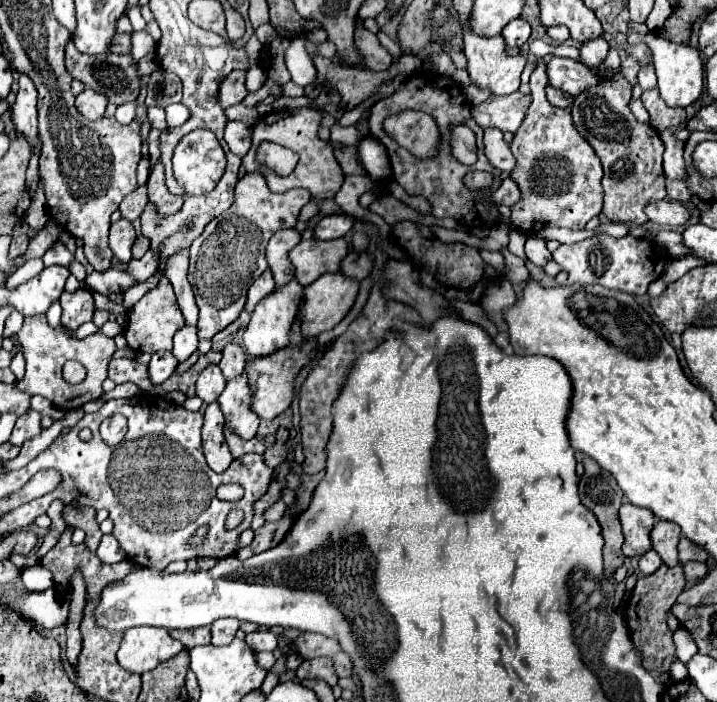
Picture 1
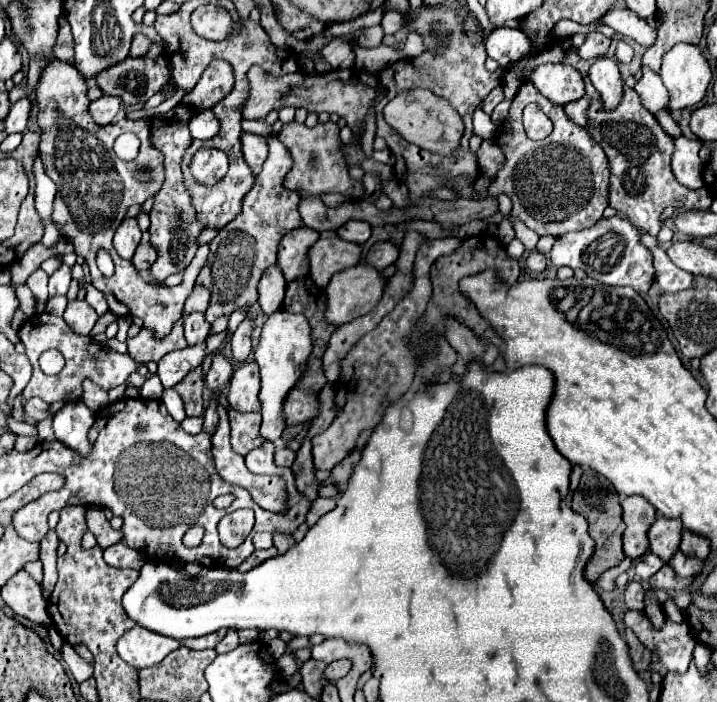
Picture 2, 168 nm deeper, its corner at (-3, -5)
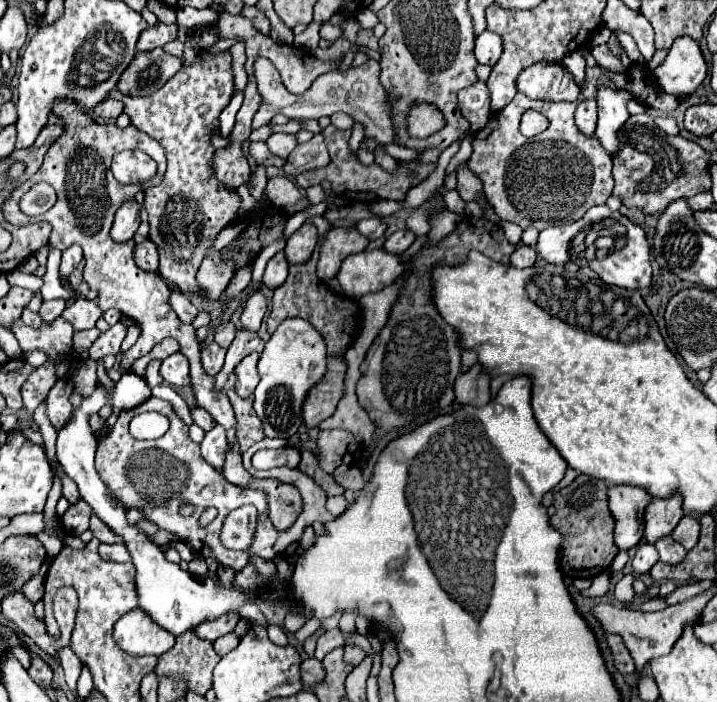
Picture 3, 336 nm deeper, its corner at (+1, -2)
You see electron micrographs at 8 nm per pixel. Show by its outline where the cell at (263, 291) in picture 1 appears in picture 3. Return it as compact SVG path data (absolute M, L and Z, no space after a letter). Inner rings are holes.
M278 252L270 258L268 266L266 266L266 272L264 272L264 278L262 282L268 286L268 288L278 288L280 284L284 284L286 276L288 276L288 260L284 256L284 252Z

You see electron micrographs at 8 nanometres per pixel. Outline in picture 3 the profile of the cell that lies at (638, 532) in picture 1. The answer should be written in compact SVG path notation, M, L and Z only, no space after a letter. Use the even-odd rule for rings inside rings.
M612 486L608 488L608 508L614 516L616 528L614 538L620 550L630 550L638 546L644 532L644 508L650 504L652 496L644 488L632 486Z

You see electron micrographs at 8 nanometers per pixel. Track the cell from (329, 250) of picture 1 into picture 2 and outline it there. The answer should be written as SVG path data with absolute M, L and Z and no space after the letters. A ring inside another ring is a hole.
M340 237L318 239L314 247L308 249L310 277L318 287L324 289L334 273L358 265L360 255L362 255L362 247L358 243L350 243Z

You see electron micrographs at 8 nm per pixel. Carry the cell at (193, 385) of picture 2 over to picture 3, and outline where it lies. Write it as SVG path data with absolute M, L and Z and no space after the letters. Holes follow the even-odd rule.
M198 406L192 408L192 418L194 418L194 424L198 424L204 432L214 428L214 420L212 420L212 416L204 408L198 408Z

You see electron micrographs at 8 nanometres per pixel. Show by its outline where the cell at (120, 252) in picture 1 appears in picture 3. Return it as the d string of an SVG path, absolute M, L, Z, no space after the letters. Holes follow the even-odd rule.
M132 198L132 200L126 200L118 210L116 210L116 216L114 216L114 224L112 224L112 238L116 242L126 242L130 238L134 238L138 226L140 226L140 204Z

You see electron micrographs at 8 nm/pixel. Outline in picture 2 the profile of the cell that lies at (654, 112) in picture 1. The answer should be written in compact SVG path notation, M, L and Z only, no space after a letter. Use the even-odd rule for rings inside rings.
M642 69L642 73L644 73L642 79L634 87L634 91L642 99L642 105L652 115L656 115L660 111L668 111L668 91L666 91L660 75L650 69Z

